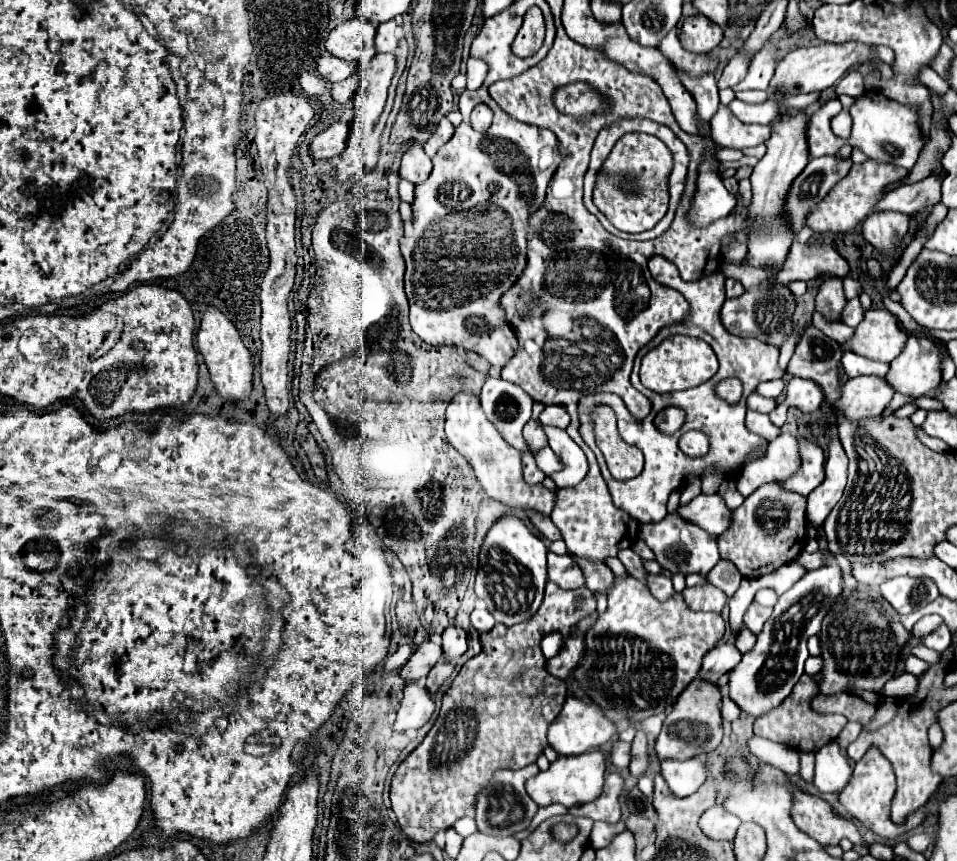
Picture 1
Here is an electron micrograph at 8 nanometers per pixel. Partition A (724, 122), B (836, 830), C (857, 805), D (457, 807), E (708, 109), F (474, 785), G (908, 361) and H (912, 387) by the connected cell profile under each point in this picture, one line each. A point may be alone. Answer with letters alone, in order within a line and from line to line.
A
B
C
D F
E
G H

